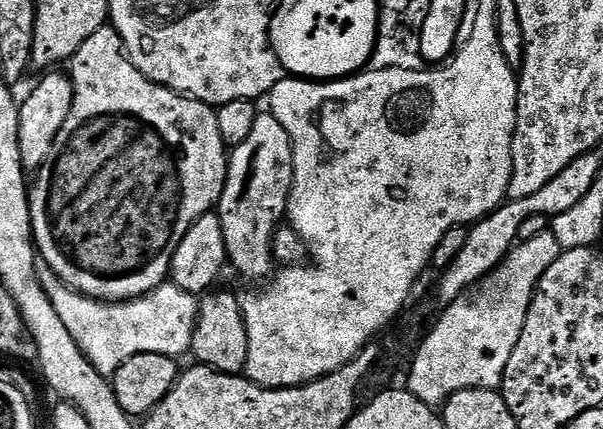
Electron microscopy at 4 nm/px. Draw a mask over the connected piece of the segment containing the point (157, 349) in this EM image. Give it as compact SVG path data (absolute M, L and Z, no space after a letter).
M39 259L38 281L48 294L56 314L60 314L68 334L76 338L76 346L92 362L101 376L113 377L122 364L133 356L162 355L175 358L179 371L186 371L199 365L191 350L194 342L194 327L198 325L199 297L193 292L180 290L172 282L167 282L147 296L137 296L134 300L103 302L93 300L78 292L58 277L48 262Z

